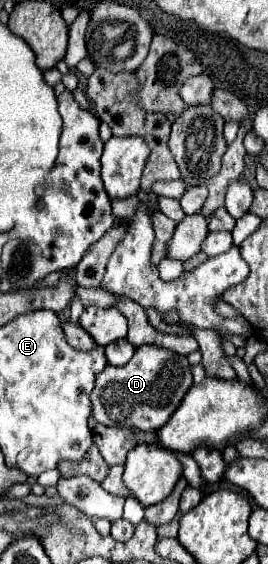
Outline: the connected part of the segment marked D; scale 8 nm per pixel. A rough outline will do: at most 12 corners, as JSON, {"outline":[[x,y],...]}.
{"outline":[[139,346],[91,394],[103,426],[157,432],[193,378],[187,356]]}

